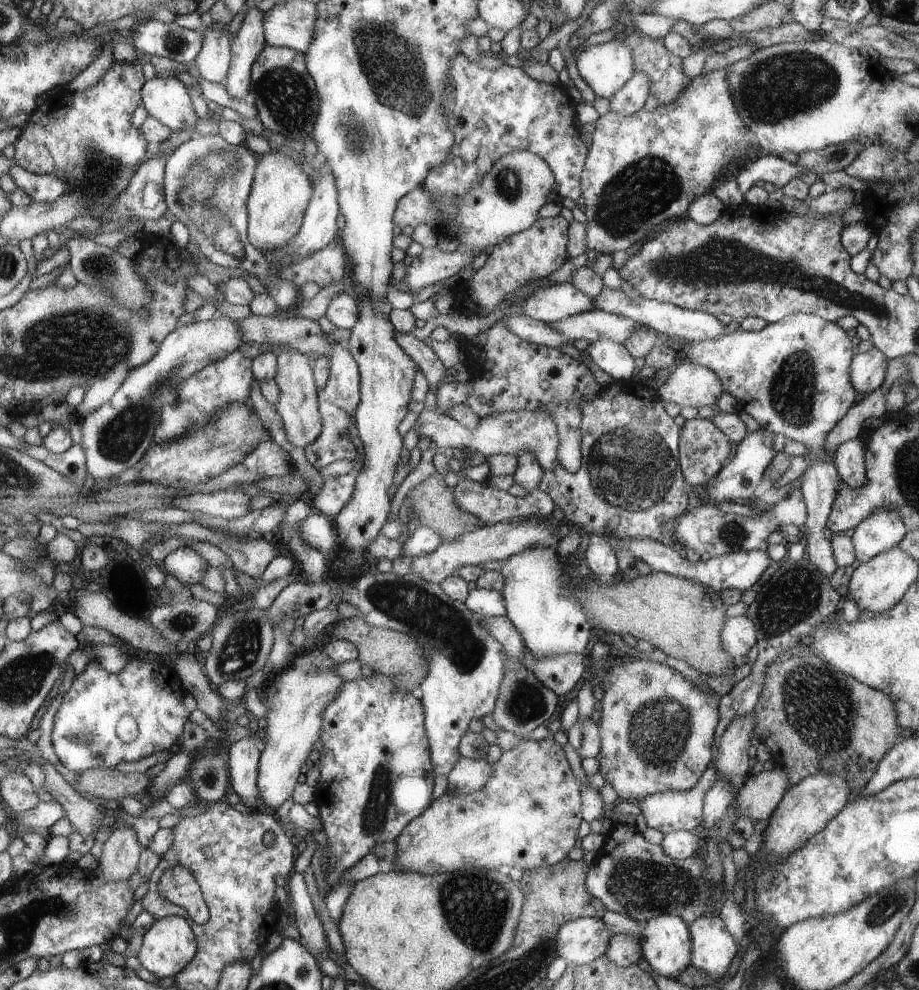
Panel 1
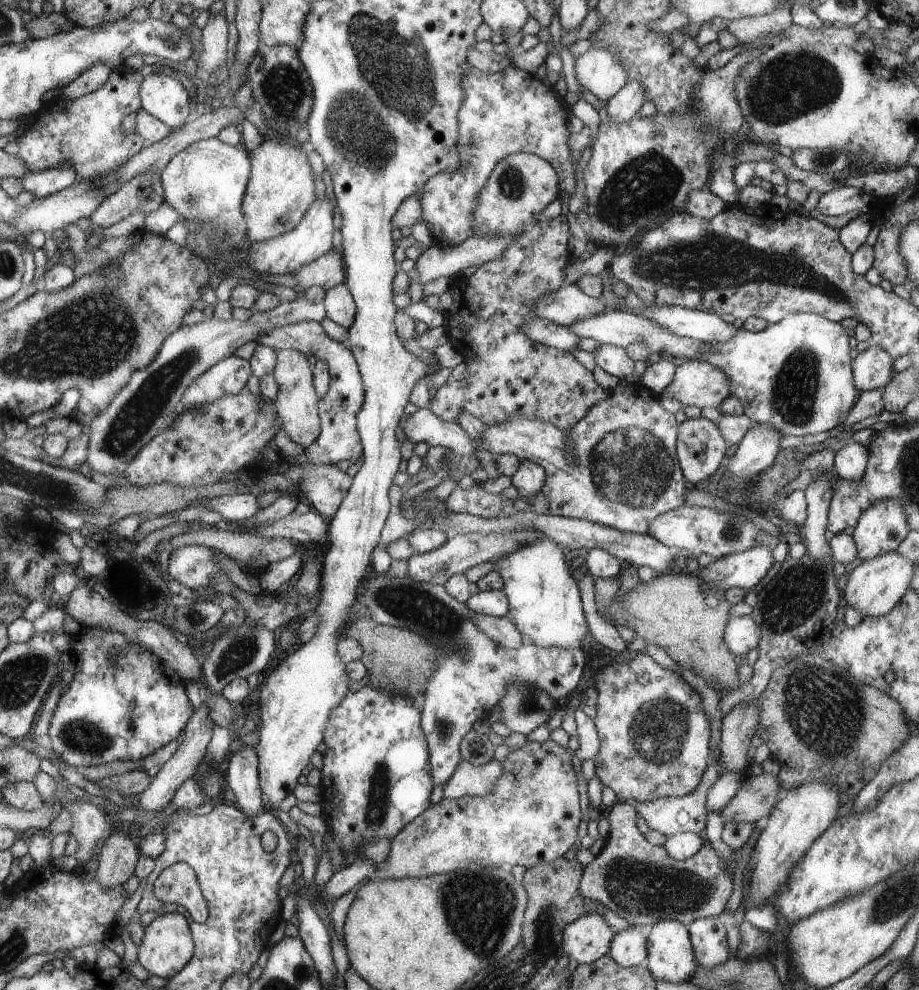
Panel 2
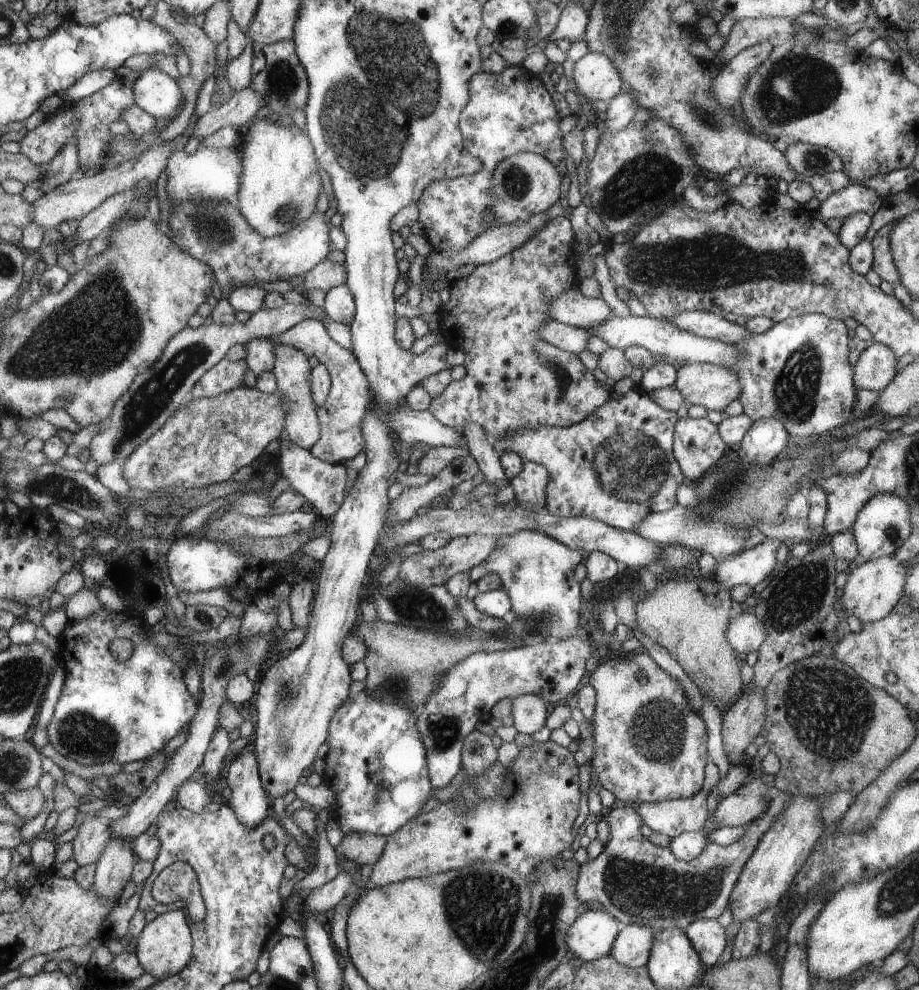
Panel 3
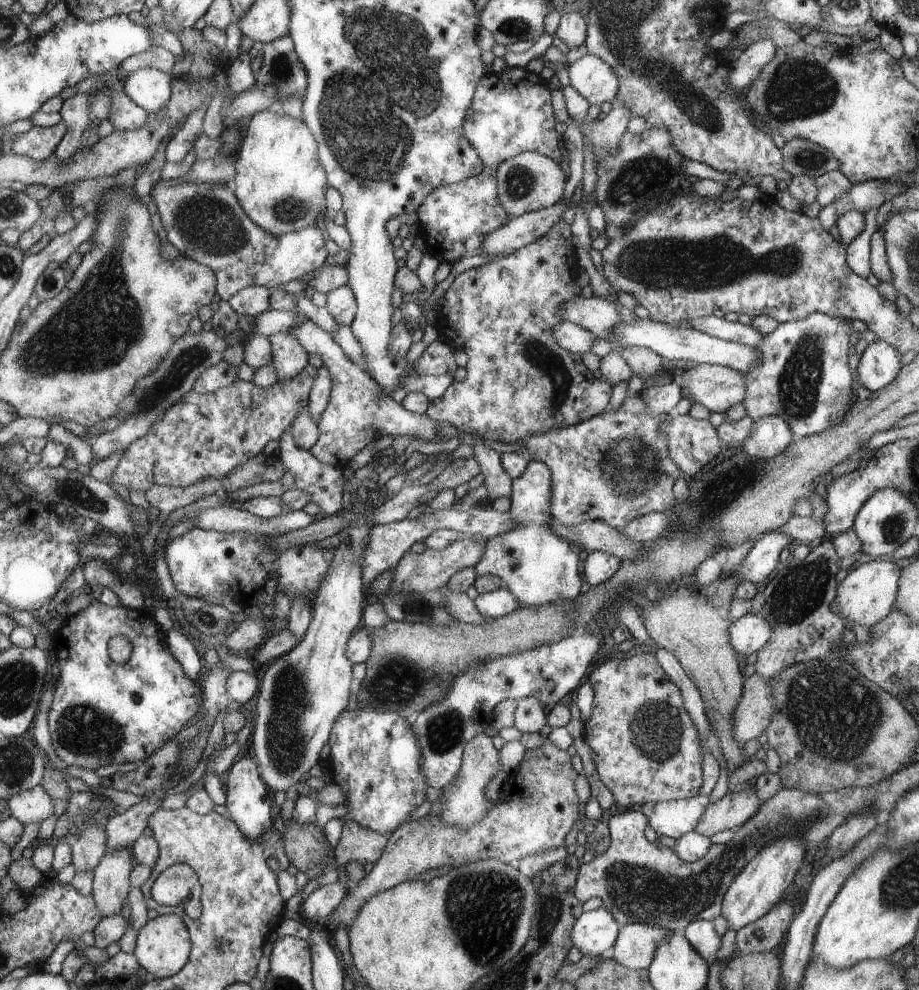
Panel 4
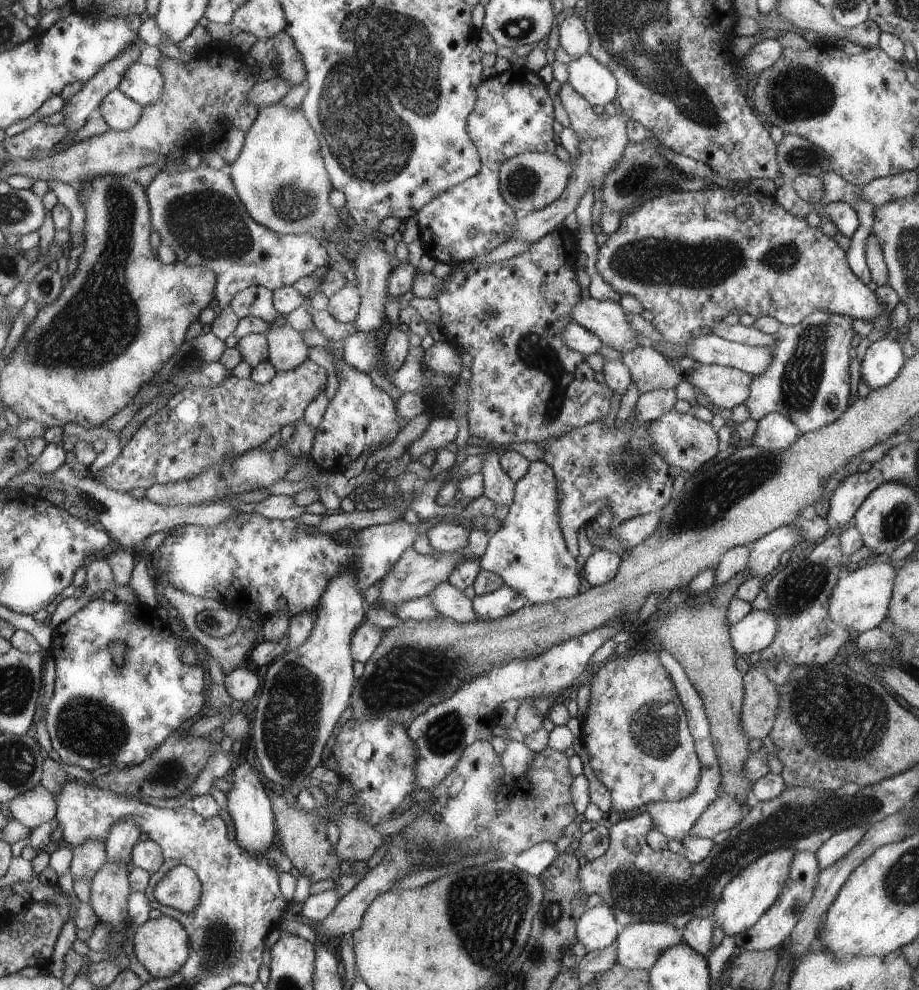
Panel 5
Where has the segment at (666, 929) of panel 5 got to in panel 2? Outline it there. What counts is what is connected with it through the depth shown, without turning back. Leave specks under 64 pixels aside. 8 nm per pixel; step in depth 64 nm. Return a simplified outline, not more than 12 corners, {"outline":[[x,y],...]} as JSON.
{"outline":[[626,928],[608,955],[622,967],[647,964],[646,929]]}

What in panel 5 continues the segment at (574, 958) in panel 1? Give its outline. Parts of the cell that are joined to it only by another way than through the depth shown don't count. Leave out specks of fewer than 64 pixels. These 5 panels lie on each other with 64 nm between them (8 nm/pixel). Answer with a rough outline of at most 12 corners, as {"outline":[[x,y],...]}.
{"outline":[[602,902],[581,916],[577,936],[587,952],[620,934],[614,908]]}

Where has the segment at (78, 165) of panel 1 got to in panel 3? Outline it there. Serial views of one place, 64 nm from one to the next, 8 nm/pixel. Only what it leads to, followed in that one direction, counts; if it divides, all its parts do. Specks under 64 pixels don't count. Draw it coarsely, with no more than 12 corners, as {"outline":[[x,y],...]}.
{"outline":[[121,76],[48,114],[21,154],[45,167],[74,140],[82,173],[106,169],[110,124],[136,105]]}

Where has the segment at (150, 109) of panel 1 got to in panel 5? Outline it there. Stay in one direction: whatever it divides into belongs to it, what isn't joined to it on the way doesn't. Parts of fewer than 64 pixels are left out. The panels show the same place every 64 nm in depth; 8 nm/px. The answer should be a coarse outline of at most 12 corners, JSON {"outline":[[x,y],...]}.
{"outline":[[132,63],[117,89],[142,106],[163,95],[158,67]]}

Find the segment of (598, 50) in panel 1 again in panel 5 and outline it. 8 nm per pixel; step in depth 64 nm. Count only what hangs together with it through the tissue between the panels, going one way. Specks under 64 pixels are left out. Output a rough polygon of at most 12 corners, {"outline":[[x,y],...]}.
{"outline":[[592,55],[567,64],[591,106],[617,98],[617,77]]}

